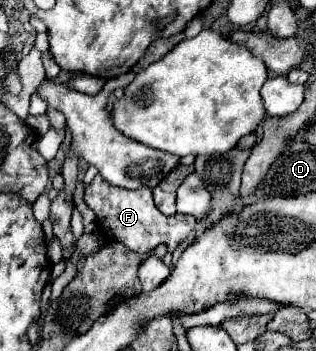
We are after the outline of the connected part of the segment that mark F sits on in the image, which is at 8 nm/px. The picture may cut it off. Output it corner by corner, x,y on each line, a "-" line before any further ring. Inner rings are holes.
101,175
93,179
91,185
85,187
85,203
93,213
97,215
97,223
107,233
109,237
121,241
125,247
139,251
139,253
149,253
155,249
159,243
165,243
169,251
173,251
191,231
195,225
195,217
189,215
175,215
175,217
165,217
153,203
153,195
149,187
139,187
139,189
123,189
109,185
103,181

